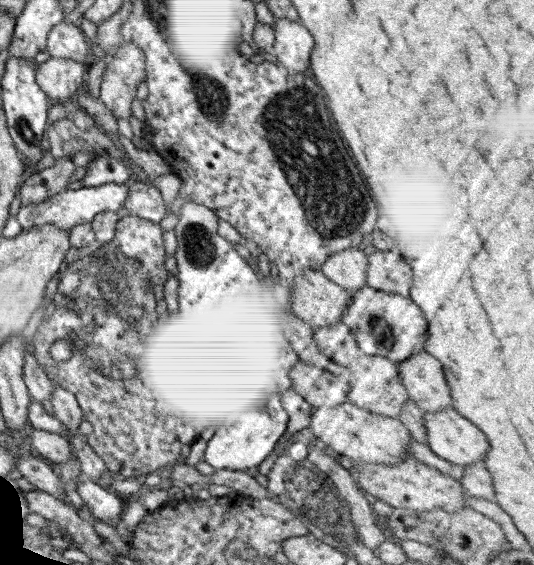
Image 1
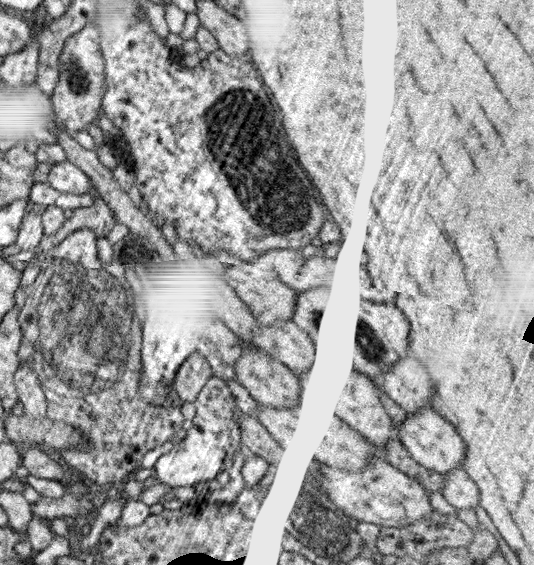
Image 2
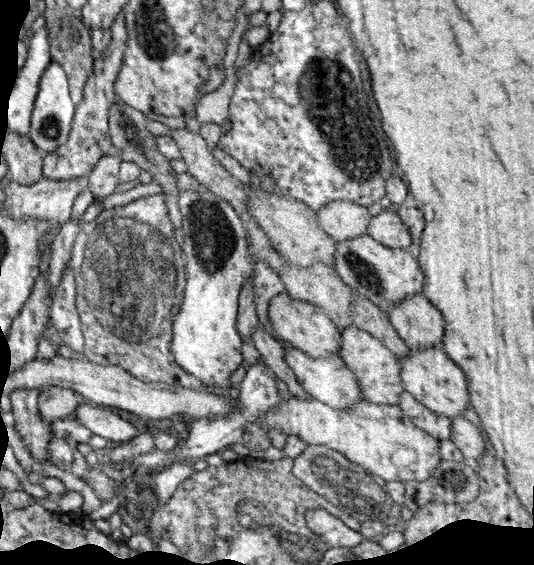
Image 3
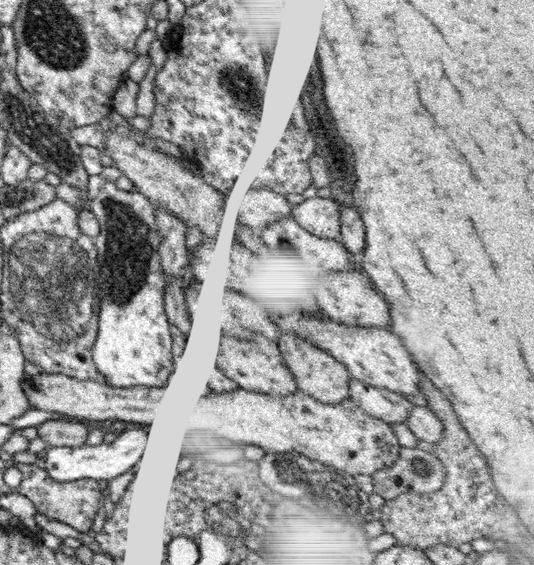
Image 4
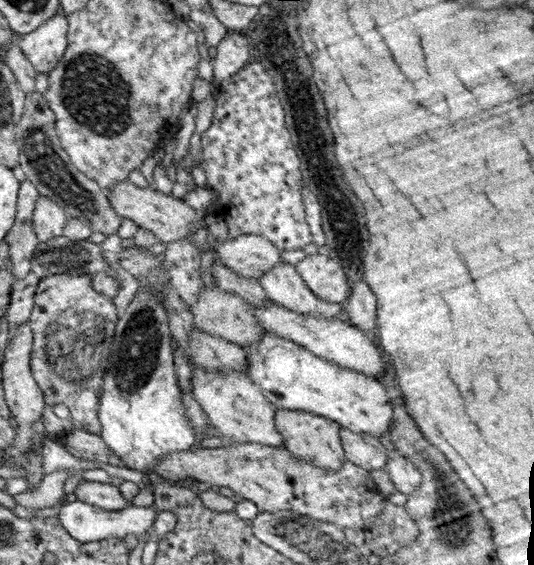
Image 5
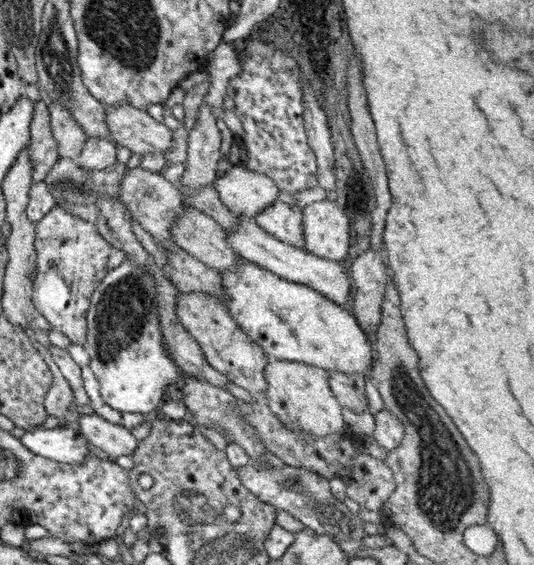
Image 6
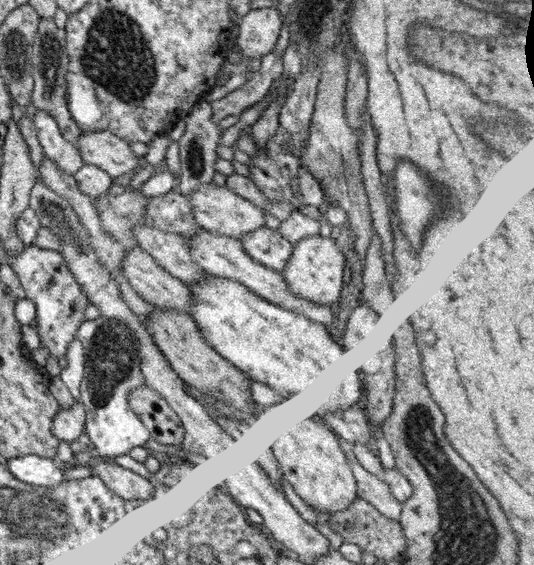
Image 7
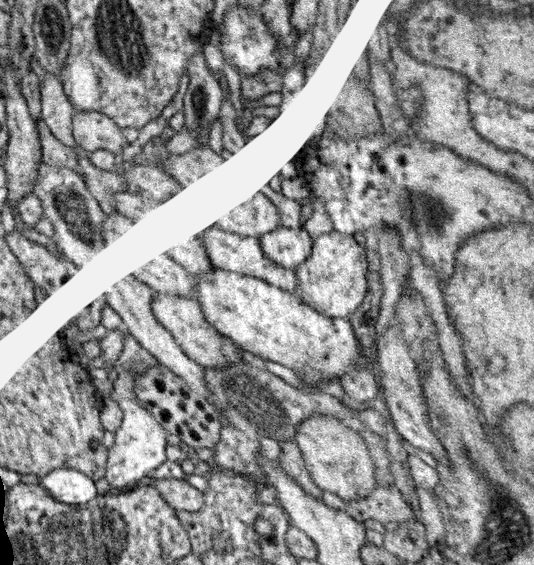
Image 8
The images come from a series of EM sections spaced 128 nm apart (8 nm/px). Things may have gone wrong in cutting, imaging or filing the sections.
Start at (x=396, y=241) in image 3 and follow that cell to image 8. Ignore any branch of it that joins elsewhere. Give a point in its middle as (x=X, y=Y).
(x=332, y=281)

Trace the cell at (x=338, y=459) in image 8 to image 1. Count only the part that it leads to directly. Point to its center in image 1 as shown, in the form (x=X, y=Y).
(x=374, y=384)

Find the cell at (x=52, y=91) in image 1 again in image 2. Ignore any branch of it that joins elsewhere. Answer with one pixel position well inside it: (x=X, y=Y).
(x=18, y=70)

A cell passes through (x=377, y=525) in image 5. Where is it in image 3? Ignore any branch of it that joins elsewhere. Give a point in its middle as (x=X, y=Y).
(x=450, y=482)

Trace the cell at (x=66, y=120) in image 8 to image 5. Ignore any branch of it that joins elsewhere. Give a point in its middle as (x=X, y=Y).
(x=48, y=220)

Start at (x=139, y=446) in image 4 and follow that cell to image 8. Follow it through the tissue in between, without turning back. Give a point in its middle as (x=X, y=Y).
(x=64, y=486)

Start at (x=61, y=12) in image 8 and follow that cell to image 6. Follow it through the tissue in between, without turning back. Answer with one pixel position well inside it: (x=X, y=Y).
(x=59, y=74)

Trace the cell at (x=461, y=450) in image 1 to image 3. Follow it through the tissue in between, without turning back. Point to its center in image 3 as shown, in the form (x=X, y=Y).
(x=430, y=376)

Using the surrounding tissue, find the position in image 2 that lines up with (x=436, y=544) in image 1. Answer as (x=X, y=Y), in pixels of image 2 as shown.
(x=430, y=562)

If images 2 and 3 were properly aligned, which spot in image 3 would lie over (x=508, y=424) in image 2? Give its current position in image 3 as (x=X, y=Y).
(x=532, y=383)

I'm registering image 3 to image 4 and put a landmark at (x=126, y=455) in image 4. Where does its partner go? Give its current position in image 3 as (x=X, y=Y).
(x=189, y=453)

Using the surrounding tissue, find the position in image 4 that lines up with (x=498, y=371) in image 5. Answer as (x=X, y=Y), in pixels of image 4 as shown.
(x=515, y=317)

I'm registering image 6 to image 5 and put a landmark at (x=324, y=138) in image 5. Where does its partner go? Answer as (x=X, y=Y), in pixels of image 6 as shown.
(x=345, y=90)

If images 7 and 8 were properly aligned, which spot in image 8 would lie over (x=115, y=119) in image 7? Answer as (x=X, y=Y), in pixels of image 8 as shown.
(x=120, y=105)

